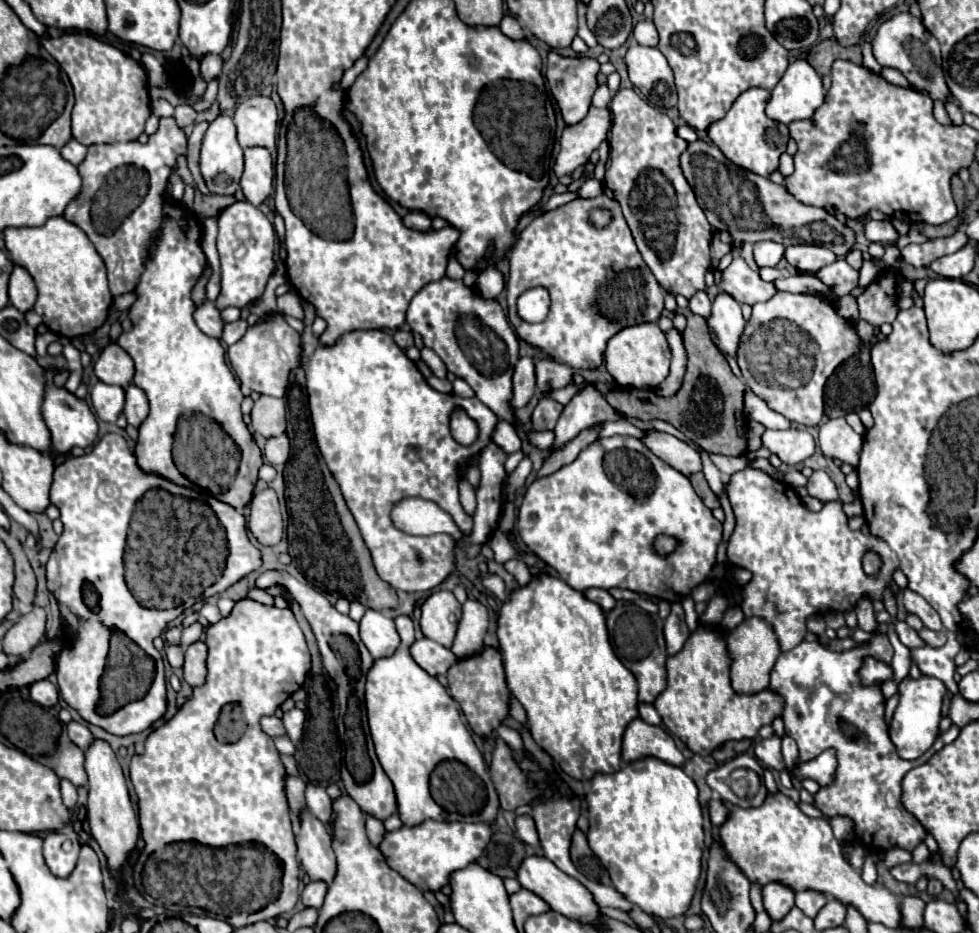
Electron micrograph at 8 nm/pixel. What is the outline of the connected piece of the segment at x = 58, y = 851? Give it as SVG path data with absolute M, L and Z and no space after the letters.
M50 832L44 838L44 860L50 872L58 878L68 878L78 862L78 840L70 840L62 832Z

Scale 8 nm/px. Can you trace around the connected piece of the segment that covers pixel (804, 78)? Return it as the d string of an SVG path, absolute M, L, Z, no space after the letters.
M796 60L772 90L766 116L788 126L790 122L810 118L822 102L824 88L820 76L806 60Z

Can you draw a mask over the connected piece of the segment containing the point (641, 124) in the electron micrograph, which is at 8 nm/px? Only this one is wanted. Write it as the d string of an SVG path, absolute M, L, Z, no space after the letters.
M618 90L610 102L612 112L612 130L610 130L610 162L606 168L606 186L614 192L614 198L620 202L624 218L632 230L634 242L656 276L664 292L672 296L692 298L696 290L704 290L704 274L710 270L710 242L712 226L708 224L702 208L696 202L692 188L688 186L678 158L686 150L688 142L676 136L676 124L658 108L652 108L642 100L634 90Z

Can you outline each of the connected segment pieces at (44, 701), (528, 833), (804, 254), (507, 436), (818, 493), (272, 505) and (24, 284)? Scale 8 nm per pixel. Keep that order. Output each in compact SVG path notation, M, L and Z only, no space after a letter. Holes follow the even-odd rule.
M38 680L30 686L30 698L32 702L44 706L44 708L50 708L50 706L56 706L60 696L58 696L58 690L56 686L50 682L50 680Z
M518 816L516 818L516 834L520 836L520 840L524 840L526 844L538 848L538 832L534 826L534 820L530 816Z
M788 246L784 258L802 272L816 272L836 260L836 254L824 246Z
M500 422L500 424L496 426L492 440L494 440L496 446L500 446L506 454L518 452L520 446L522 446L522 440L518 438L518 432L516 432L514 426L508 424L508 422ZM500 436L502 436L502 438L500 438Z
M816 470L806 486L808 494L812 498L818 498L820 502L830 502L830 500L838 500L838 492L836 485L830 480L830 476L824 470Z
M266 488L254 494L250 502L248 530L264 546L276 546L282 540L284 522L274 490Z
M14 266L8 294L10 294L10 304L16 306L20 312L32 310L36 302L36 284L34 278L28 274L28 270L24 270L22 266Z

